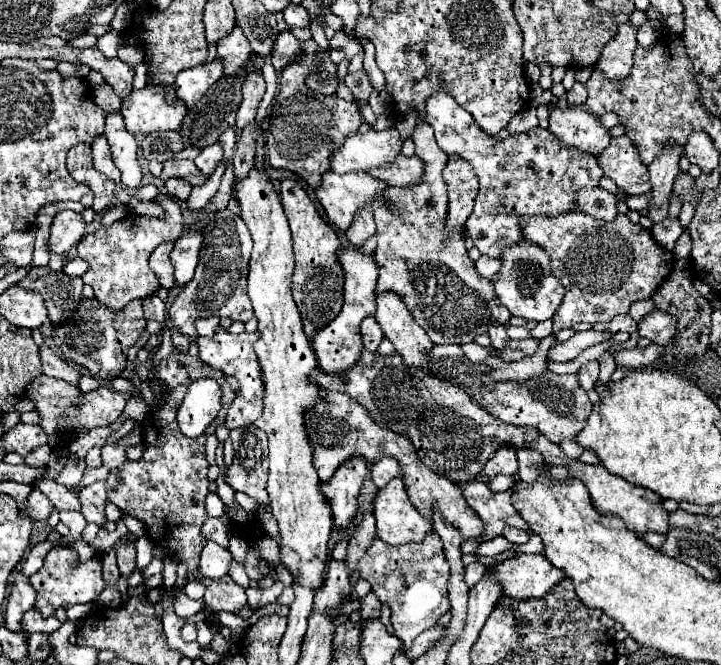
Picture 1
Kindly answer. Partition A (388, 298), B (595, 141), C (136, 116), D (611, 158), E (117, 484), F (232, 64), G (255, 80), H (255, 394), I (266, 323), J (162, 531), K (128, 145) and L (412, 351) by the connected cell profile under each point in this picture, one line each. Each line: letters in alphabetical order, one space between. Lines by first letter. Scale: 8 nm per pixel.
A L
B
C
D
E J
F
G
H
I
K

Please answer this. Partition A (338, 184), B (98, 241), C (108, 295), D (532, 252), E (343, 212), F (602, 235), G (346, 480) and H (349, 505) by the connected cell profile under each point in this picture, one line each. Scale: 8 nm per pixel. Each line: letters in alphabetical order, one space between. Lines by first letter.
A E
B C
D
F
G H

